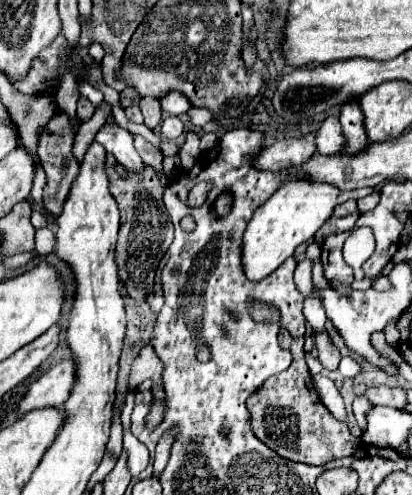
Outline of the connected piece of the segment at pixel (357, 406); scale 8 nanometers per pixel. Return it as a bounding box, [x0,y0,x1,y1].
[352,397,372,431]

